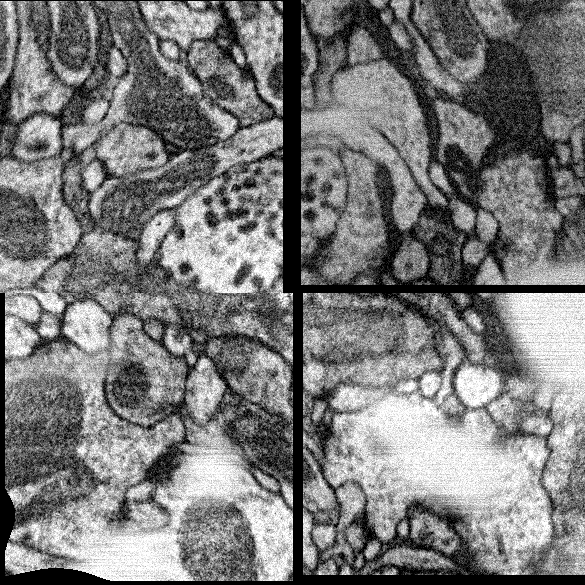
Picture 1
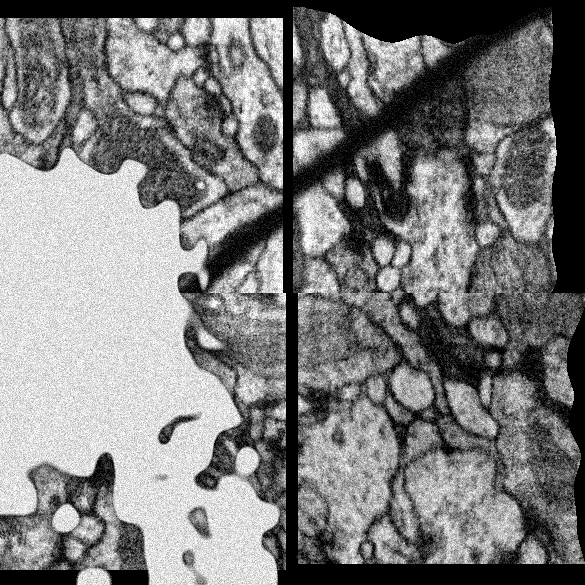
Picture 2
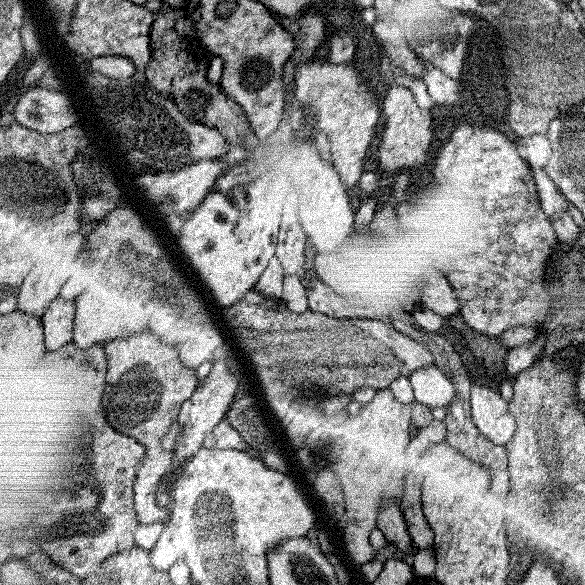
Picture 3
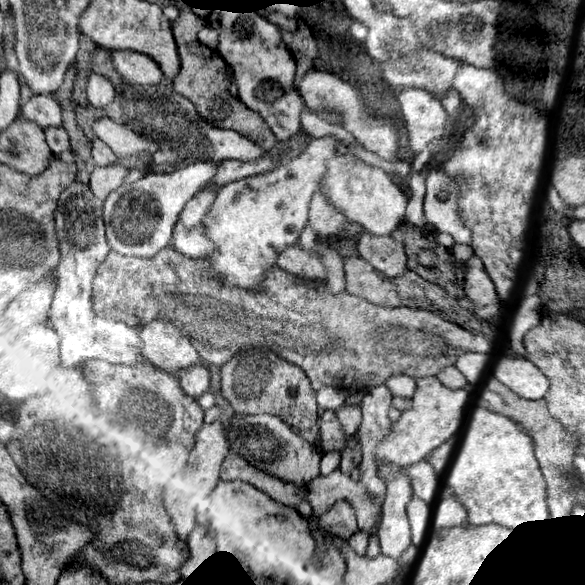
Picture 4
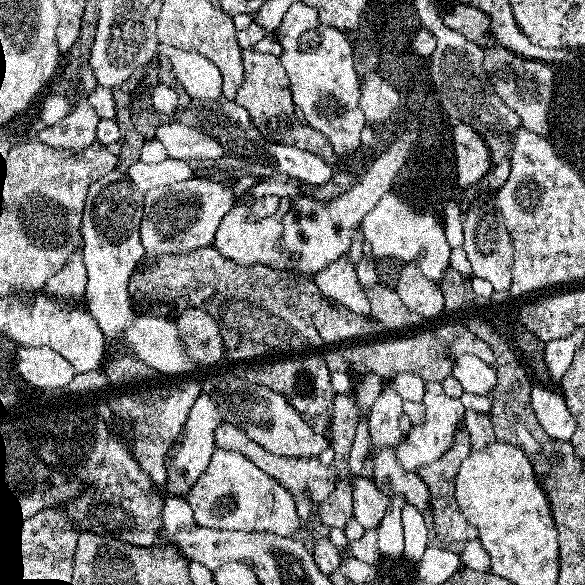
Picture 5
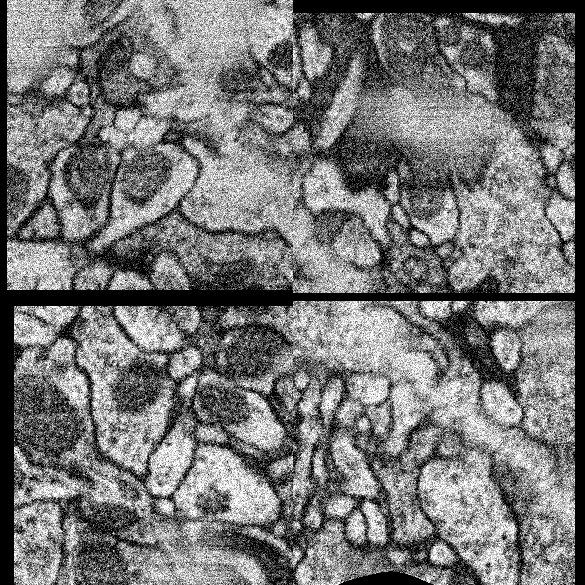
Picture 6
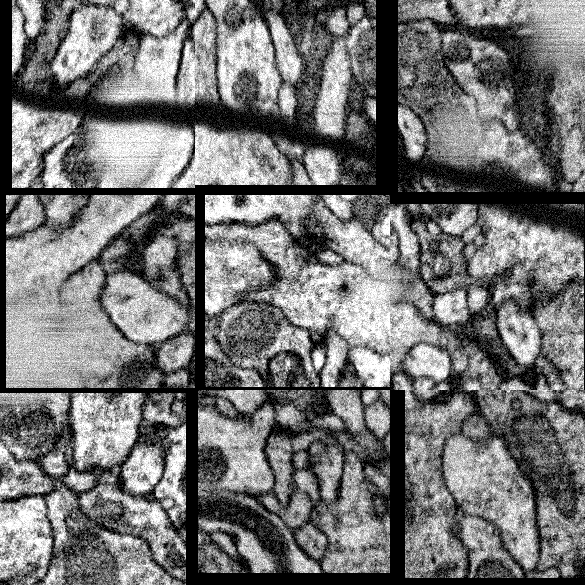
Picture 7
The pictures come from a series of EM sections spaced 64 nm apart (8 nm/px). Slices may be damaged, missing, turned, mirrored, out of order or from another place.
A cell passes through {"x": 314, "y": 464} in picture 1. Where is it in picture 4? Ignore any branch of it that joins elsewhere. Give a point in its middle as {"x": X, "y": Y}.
{"x": 267, "y": 443}

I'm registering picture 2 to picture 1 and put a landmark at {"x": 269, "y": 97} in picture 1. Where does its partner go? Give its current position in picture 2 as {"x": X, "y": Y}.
{"x": 255, "y": 154}

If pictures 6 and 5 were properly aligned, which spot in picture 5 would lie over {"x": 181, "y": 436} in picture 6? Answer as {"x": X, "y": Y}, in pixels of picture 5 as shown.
{"x": 194, "y": 432}

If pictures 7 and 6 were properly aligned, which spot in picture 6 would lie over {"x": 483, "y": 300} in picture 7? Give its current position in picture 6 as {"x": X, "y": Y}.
{"x": 465, "y": 306}

